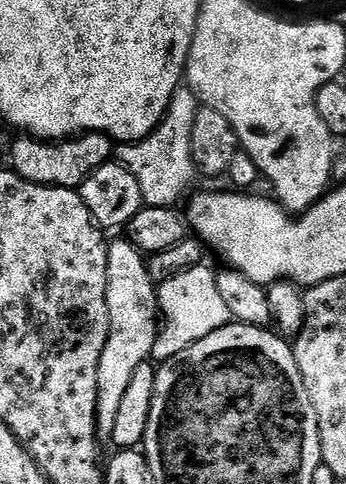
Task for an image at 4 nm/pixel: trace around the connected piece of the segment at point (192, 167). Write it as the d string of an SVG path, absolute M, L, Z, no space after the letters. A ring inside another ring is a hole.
M181 85L180 89L174 92L161 122L141 142L125 142L119 147L118 161L134 175L134 180L138 180L145 206L175 207L183 203L186 195L193 189L192 181L198 178L198 171L192 155L192 137L194 120L201 105L192 87Z

